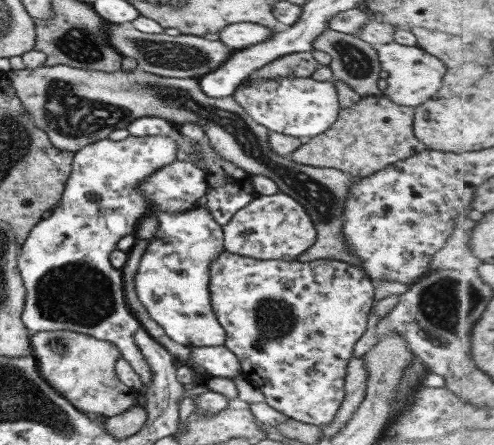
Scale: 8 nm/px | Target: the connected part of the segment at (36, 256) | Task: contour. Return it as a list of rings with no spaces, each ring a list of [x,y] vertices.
[[[129,135],[125,140],[112,141],[108,138],[103,140],[95,141],[94,143],[88,144],[78,151],[73,153],[72,159],[72,170],[68,179],[66,179],[66,184],[61,194],[60,200],[51,208],[50,212],[47,213],[42,219],[40,219],[28,233],[24,243],[20,245],[17,251],[16,257],[16,268],[18,268],[18,275],[22,280],[22,285],[24,285],[25,297],[24,304],[22,305],[22,313],[20,313],[22,324],[26,330],[30,330],[30,334],[40,331],[53,331],[53,330],[65,330],[70,332],[78,332],[80,334],[87,334],[96,338],[96,340],[105,340],[106,342],[112,343],[117,347],[119,352],[122,354],[122,358],[128,362],[132,367],[132,370],[140,376],[140,387],[137,390],[144,390],[148,388],[148,383],[150,383],[150,370],[144,358],[142,358],[142,352],[136,348],[134,344],[134,331],[138,329],[139,322],[133,317],[132,313],[129,311],[125,305],[123,286],[121,280],[121,269],[112,268],[109,262],[110,252],[117,248],[117,242],[122,238],[122,236],[128,236],[128,234],[133,234],[134,230],[140,219],[148,216],[150,212],[150,207],[146,204],[146,197],[140,193],[138,189],[138,184],[142,180],[146,180],[146,176],[154,174],[158,168],[166,166],[171,162],[176,160],[174,155],[177,150],[176,139],[170,139],[164,136],[144,136],[136,137]]]

